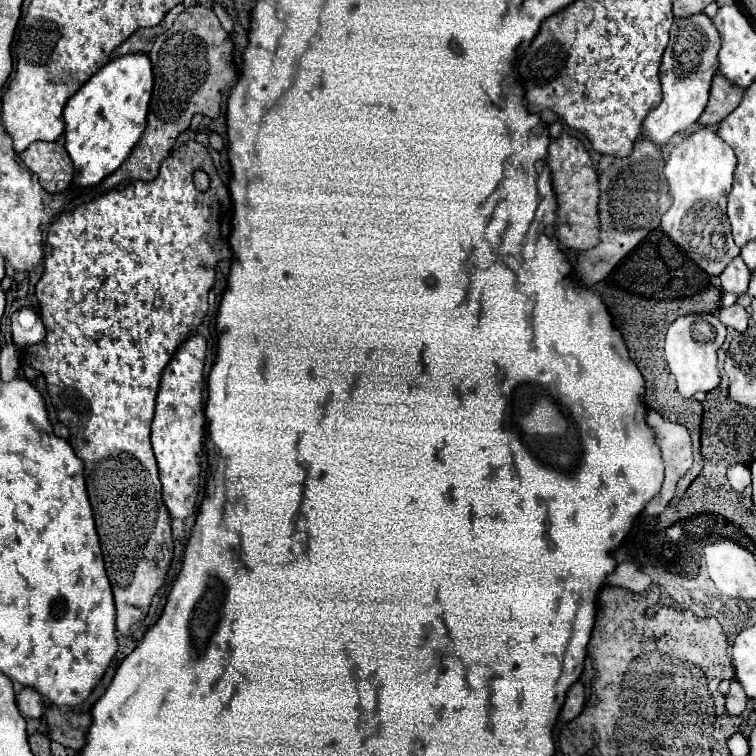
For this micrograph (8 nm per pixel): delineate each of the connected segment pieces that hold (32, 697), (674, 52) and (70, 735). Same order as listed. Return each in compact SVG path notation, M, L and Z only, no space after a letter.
M24 688L18 698L18 708L22 712L22 716L28 716L28 718L40 718L42 712L44 712L44 706L42 706L42 696L34 690L34 688Z
M694 14L684 20L674 20L670 28L670 42L664 50L662 64L660 64L662 102L646 116L642 124L644 138L652 140L652 144L662 148L670 142L674 134L692 126L700 118L708 102L712 76L718 66L716 60L718 50L720 50L720 36L706 14Z
M48 708L44 712L48 722L48 736L70 750L82 750L86 746L86 732L92 724L92 716L88 712L60 712L58 708Z

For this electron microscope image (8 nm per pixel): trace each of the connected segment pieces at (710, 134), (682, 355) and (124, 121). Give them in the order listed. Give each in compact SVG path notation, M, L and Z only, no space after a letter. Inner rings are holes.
M700 128L682 140L670 154L664 174L670 184L672 206L662 216L662 232L672 238L708 276L720 276L722 268L740 255L732 240L732 228L726 214L726 200L732 190L736 156L728 144L710 128Z
M690 314L674 320L666 334L666 362L670 372L678 382L678 392L684 398L693 398L703 402L706 393L718 386L720 374L716 368L716 352L726 338L726 326L718 320L716 314ZM702 390L702 392L700 392ZM695 394L695 395L694 395Z
M126 54L110 60L68 100L64 108L64 148L76 168L76 186L98 184L130 156L146 128L152 86L154 74L150 72L150 58L146 54Z

